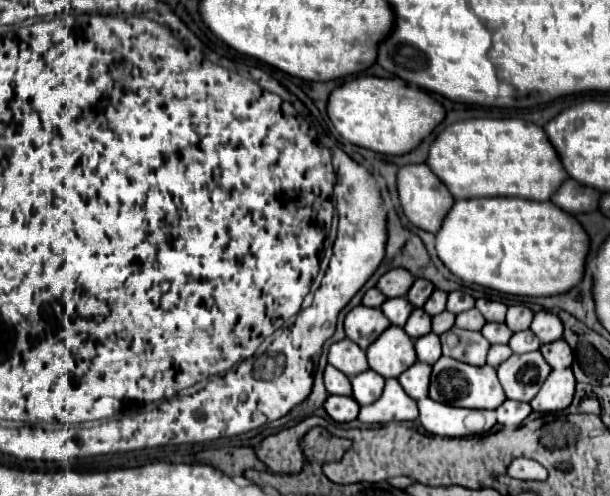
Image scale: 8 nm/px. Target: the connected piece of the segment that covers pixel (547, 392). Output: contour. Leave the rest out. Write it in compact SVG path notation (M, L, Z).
M572 368L560 372L554 370L530 404L534 412L560 412L570 406L574 388L576 388L576 378L572 374Z

